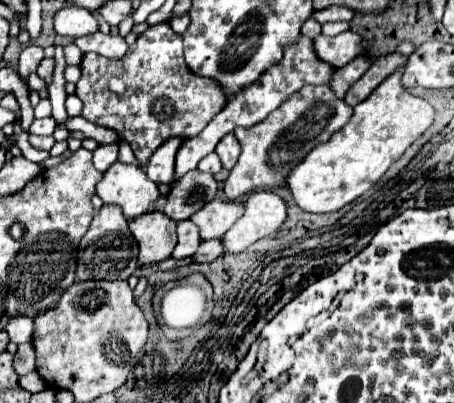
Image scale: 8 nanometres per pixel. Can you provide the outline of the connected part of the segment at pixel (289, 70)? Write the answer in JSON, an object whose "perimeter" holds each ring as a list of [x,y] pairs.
{"perimeter":[[[301,37],[299,45],[293,45],[291,49],[287,49],[285,59],[279,65],[273,65],[263,77],[259,77],[257,85],[249,85],[245,91],[239,93],[239,97],[235,97],[231,103],[227,103],[227,107],[223,107],[213,119],[211,123],[195,137],[185,139],[183,145],[177,151],[177,163],[175,163],[175,181],[171,181],[169,185],[173,187],[187,171],[197,169],[197,163],[209,155],[211,151],[215,151],[217,143],[231,133],[235,127],[253,127],[259,121],[263,121],[271,111],[275,111],[291,93],[299,91],[303,85],[327,85],[331,79],[333,67],[319,61],[317,55],[313,53],[313,41],[309,37]]]}

